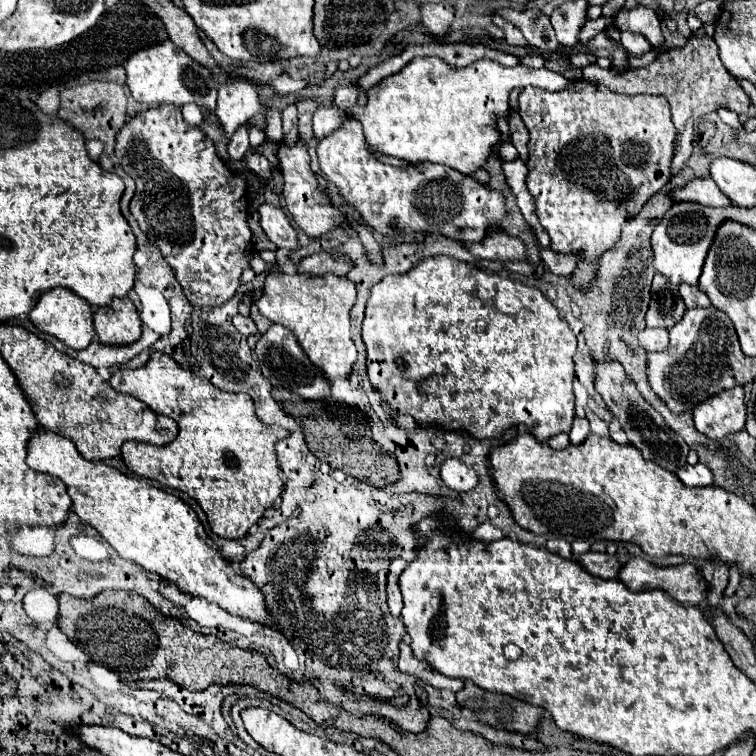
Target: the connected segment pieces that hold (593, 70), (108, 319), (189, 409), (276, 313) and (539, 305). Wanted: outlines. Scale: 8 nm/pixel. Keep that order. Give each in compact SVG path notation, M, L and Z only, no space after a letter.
M692 36L690 42L684 48L666 48L660 58L646 66L646 68L636 68L624 74L624 78L618 78L618 74L612 74L610 70L602 70L598 64L592 64L584 68L584 78L592 82L602 82L608 84L614 92L624 92L624 94L662 94L668 98L670 108L672 108L672 120L678 130L676 134L676 152L672 160L672 176L680 174L682 166L692 154L692 138L694 138L694 122L700 116L718 112L720 108L734 110L736 114L748 114L752 100L746 94L746 90L740 86L740 82L720 64L718 58L718 48L716 42L708 36Z
M116 298L112 304L94 310L94 328L104 344L132 344L140 338L140 326L140 314L130 298Z
M154 352L148 364L138 370L114 372L108 382L114 390L130 394L154 412L176 420L178 436L174 442L168 446L124 442L122 460L134 474L184 490L198 500L214 534L228 540L246 536L248 528L280 498L284 480L280 478L274 444L286 436L286 430L260 422L248 394L228 394L182 368L164 352Z
M270 274L264 280L262 296L256 306L264 318L278 322L294 332L300 346L308 358L330 378L348 378L356 362L356 346L350 338L350 320L348 314L356 300L356 284L346 276L324 274L324 276L306 276L306 274Z
M448 256L428 258L406 274L386 276L372 288L370 300L366 306L364 324L362 324L362 338L368 352L368 378L384 394L384 400L396 414L408 414L416 418L416 422L420 424L442 424L446 430L466 430L476 438L500 436L504 430L516 424L526 424L528 432L534 434L538 440L548 440L554 434L570 432L570 426L574 420L574 392L572 392L574 360L572 356L576 352L576 336L566 324L566 320L560 316L560 312L552 306L550 300L546 300L546 296L538 288L524 286L510 278L502 278L498 274L478 270L456 258L448 258Z

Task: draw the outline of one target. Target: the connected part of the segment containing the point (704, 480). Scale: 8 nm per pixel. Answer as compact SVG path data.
M696 464L696 466L684 466L678 470L678 478L686 484L686 486L696 486L696 488L704 488L704 486L712 486L714 484L714 474L708 470L708 466L704 464Z

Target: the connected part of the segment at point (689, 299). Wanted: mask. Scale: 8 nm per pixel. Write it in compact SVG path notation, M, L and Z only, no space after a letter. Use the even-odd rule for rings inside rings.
M680 284L680 296L684 298L688 308L708 308L710 300L704 292L700 292L698 286L690 286L690 284Z

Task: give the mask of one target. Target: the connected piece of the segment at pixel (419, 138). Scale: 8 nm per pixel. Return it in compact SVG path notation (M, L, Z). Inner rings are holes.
M430 56L430 58L416 58L400 72L384 78L378 86L370 88L366 108L354 106L348 112L350 116L362 122L366 142L376 152L408 162L430 160L464 174L474 174L488 162L492 150L500 144L500 130L496 122L498 118L508 118L508 96L518 86L542 86L548 90L560 90L560 88L570 88L572 80L566 80L564 76L548 68L540 68L540 70L528 66L508 68L494 60L478 60L466 68L456 68L436 56Z

